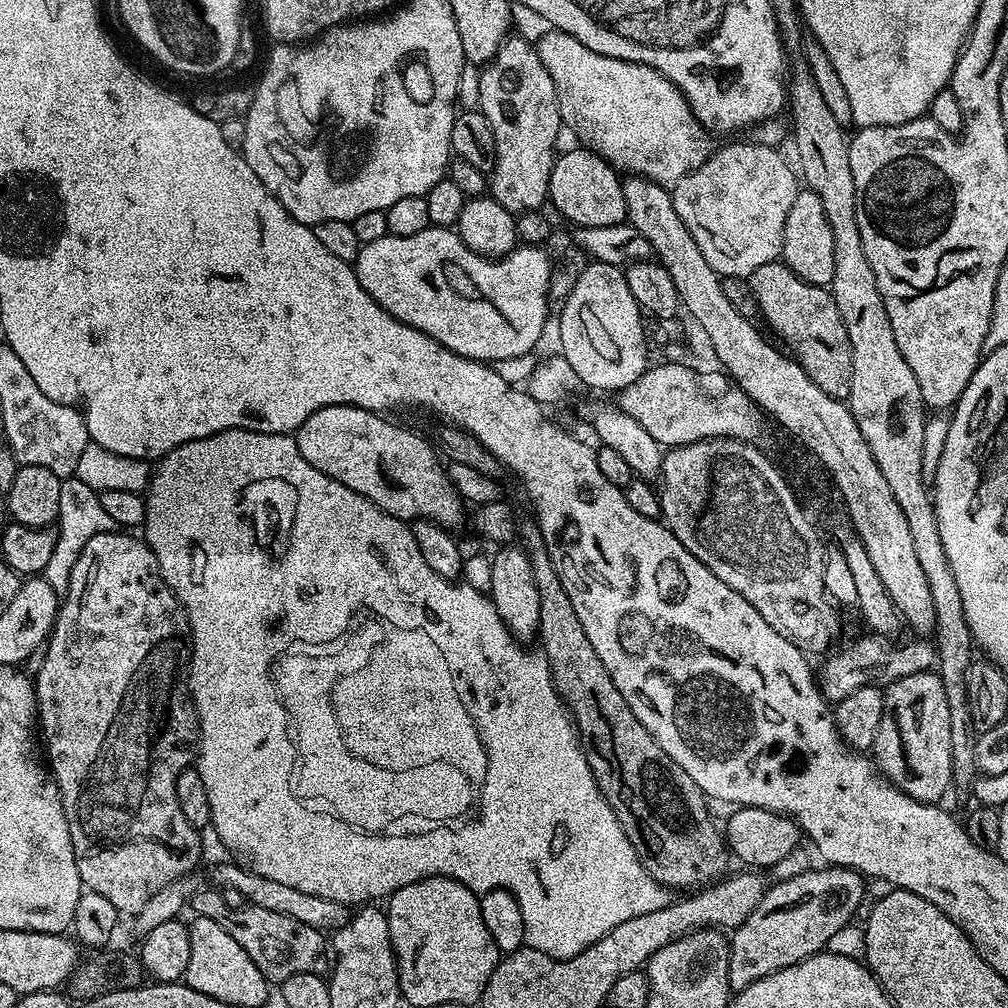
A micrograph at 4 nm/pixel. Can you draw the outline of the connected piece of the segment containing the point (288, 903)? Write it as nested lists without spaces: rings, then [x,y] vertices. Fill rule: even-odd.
[[[236,864],[214,865],[211,887],[216,890],[226,887],[238,890],[248,904],[262,906],[262,910],[274,910],[274,914],[286,914],[298,922],[306,922],[306,926],[314,926],[318,931],[325,934],[331,934],[337,928],[346,926],[350,919],[349,905],[334,902],[330,898],[318,898],[318,894],[305,894],[302,890],[294,890],[294,886],[274,882],[274,878],[266,878],[247,866],[239,868]]]

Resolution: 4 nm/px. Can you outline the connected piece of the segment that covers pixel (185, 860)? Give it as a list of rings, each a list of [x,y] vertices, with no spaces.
[[[113,530],[111,532],[96,534],[90,538],[86,546],[83,546],[82,552],[78,554],[78,560],[74,562],[73,572],[70,574],[69,586],[67,591],[63,593],[60,611],[56,613],[56,626],[52,629],[51,636],[46,641],[46,647],[43,649],[42,657],[44,661],[40,664],[40,669],[34,672],[34,683],[36,686],[36,710],[38,713],[38,728],[42,733],[42,740],[48,743],[48,756],[46,752],[46,764],[50,769],[51,779],[55,780],[60,797],[62,798],[62,810],[66,814],[66,826],[70,826],[70,842],[74,846],[74,858],[78,866],[78,874],[80,875],[81,885],[87,891],[94,894],[102,894],[102,898],[106,898],[121,914],[135,914],[142,910],[142,906],[146,906],[146,902],[150,902],[150,898],[154,898],[154,894],[158,894],[158,890],[162,890],[162,886],[166,886],[170,882],[180,879],[181,876],[189,875],[193,871],[192,867],[200,860],[200,836],[201,833],[191,824],[186,822],[186,814],[182,814],[182,810],[178,806],[178,794],[176,787],[178,786],[178,774],[182,774],[182,770],[193,767],[194,761],[198,755],[200,746],[200,719],[196,717],[196,707],[192,701],[192,693],[188,690],[188,666],[190,663],[190,641],[192,639],[192,631],[188,625],[188,615],[184,607],[180,605],[180,599],[170,590],[170,586],[166,586],[166,582],[162,578],[162,574],[158,570],[158,558],[154,558],[154,554],[148,549],[147,543],[139,535],[129,534],[124,530]]]

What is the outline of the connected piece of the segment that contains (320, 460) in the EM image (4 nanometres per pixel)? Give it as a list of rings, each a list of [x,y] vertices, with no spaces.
[[[345,404],[326,406],[310,414],[310,418],[302,422],[302,426],[295,433],[298,450],[302,450],[302,458],[306,458],[306,462],[310,462],[314,470],[322,470],[322,474],[334,478],[334,482],[342,482],[342,486],[362,494],[386,515],[405,522],[433,520],[443,528],[455,529],[455,524],[460,524],[464,520],[466,504],[449,482],[445,465],[440,465],[435,450],[422,437],[415,436],[410,429],[403,428],[400,424],[391,424],[388,420],[391,419],[365,408]]]

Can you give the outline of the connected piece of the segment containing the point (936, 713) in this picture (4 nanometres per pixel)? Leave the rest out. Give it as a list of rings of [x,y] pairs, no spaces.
[[[929,670],[898,678],[883,689],[884,709],[870,749],[881,777],[923,804],[936,804],[953,787],[950,706],[943,683]]]

